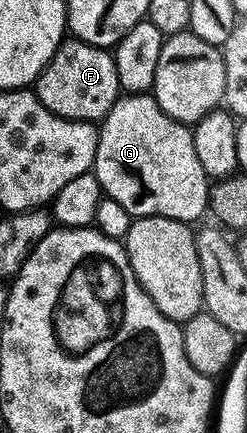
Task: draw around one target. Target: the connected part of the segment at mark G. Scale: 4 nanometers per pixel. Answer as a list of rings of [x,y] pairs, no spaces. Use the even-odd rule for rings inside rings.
[[[122,94],[112,110],[100,121],[96,158],[92,169],[100,182],[105,199],[120,202],[131,218],[139,216],[163,216],[190,224],[208,212],[211,181],[206,175],[200,158],[196,158],[193,131],[187,125],[176,122],[154,101],[150,94]]]

